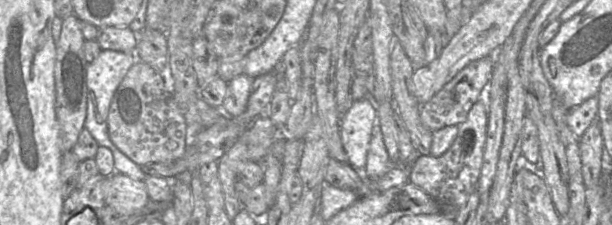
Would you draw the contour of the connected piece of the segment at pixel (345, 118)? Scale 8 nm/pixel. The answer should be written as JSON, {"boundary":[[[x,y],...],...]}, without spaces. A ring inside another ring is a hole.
{"boundary":[[[366,98],[353,101],[349,109],[340,116],[339,129],[341,142],[348,155],[348,163],[354,169],[365,168],[369,142],[374,124],[377,124],[377,110]]]}

